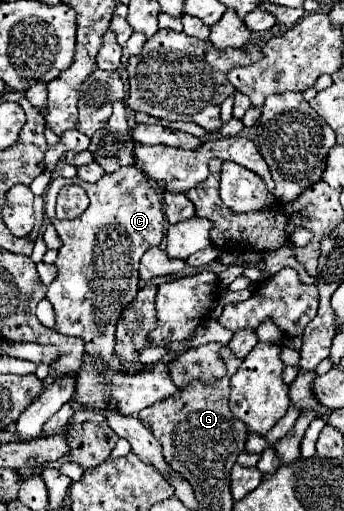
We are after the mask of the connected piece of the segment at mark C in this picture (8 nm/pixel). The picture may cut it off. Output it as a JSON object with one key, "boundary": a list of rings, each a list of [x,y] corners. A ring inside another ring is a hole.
{"boundary":[[[125,166],[125,168],[115,170],[113,174],[103,174],[101,180],[95,184],[83,182],[79,176],[55,178],[47,188],[45,212],[51,220],[51,224],[55,226],[59,238],[63,240],[63,248],[59,250],[59,258],[55,262],[55,266],[59,268],[59,274],[47,290],[47,300],[53,304],[55,316],[57,316],[55,330],[65,336],[81,338],[85,342],[85,350],[89,352],[91,360],[101,360],[99,364],[109,364],[109,360],[113,358],[115,324],[119,320],[119,314],[137,296],[137,290],[139,290],[139,278],[137,278],[139,260],[147,248],[159,246],[161,238],[163,238],[165,216],[163,216],[159,196],[139,168]],[[65,184],[79,184],[89,194],[89,200],[91,200],[89,208],[75,220],[57,220],[55,212],[51,210],[53,208],[53,190],[63,188]]]}

